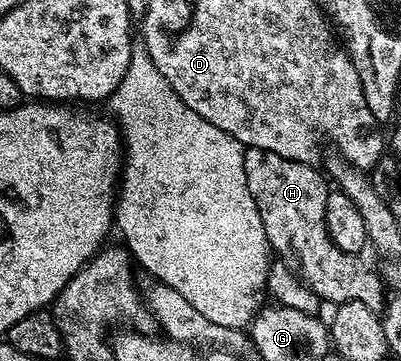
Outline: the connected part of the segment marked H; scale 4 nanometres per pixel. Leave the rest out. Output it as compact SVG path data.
M249 147L244 150L243 156L247 188L257 205L257 213L261 215L261 225L265 227L265 237L272 252L276 256L292 255L299 279L324 304L361 301L361 305L369 305L369 309L382 312L385 306L382 278L376 272L374 275L359 255L337 249L329 237L325 225L328 180L322 174L319 176L312 164L289 161L289 157L277 157L277 153L269 153L265 149Z

